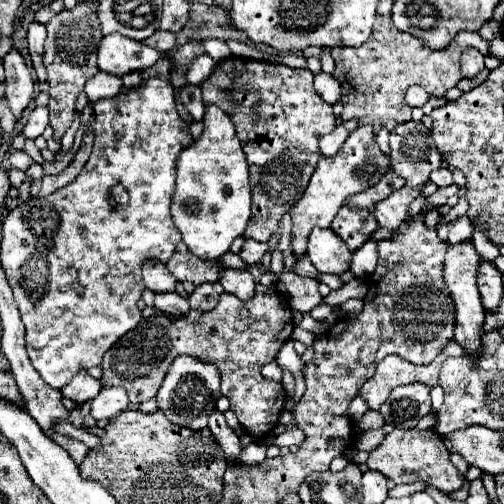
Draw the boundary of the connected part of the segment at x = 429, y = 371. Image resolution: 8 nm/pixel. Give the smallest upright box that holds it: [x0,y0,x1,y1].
[360,340,462,410]

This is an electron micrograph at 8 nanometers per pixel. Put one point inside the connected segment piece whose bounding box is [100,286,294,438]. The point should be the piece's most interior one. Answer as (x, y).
(238, 337)

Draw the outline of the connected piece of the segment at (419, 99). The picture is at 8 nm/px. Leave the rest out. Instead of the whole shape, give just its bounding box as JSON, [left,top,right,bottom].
[406,86,428,106]

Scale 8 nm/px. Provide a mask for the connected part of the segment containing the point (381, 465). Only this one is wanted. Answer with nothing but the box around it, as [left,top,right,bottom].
[368,428,464,494]

